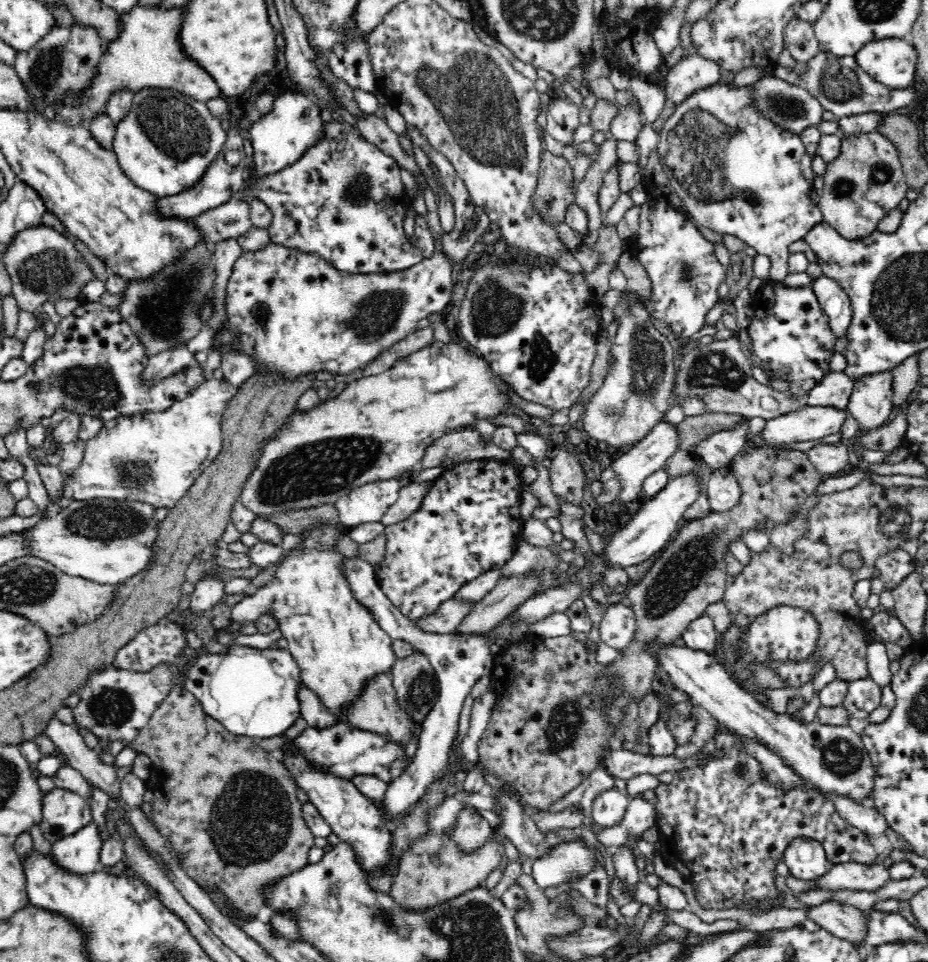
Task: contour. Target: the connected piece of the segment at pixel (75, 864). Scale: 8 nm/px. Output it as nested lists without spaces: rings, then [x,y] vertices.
[[[92,816],[90,822],[80,826],[74,834],[53,843],[53,855],[74,872],[94,872],[95,869],[102,869],[103,834],[99,822]]]

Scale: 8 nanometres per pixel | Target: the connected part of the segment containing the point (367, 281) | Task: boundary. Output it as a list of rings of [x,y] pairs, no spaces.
[[[438,240],[430,258],[406,271],[389,273],[344,272],[324,257],[299,248],[270,242],[256,251],[242,251],[227,280],[227,323],[230,348],[253,358],[254,383],[260,387],[281,386],[312,378],[318,372],[334,376],[364,371],[380,355],[416,330],[416,324],[430,314],[445,313],[452,294],[452,272],[457,264],[453,253]]]

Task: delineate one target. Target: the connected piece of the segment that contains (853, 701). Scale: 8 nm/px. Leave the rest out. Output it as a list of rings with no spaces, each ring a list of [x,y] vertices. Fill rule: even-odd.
[[[870,677],[849,683],[843,706],[855,718],[865,718],[877,710],[882,702],[883,687]]]

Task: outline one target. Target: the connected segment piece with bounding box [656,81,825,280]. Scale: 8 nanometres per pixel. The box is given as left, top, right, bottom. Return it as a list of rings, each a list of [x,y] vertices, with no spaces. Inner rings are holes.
[[[718,81],[706,86],[706,88],[692,90],[690,96],[686,96],[680,104],[676,104],[673,114],[664,122],[659,136],[659,143],[656,149],[658,162],[664,166],[663,170],[671,182],[670,190],[677,193],[682,200],[682,208],[686,213],[694,218],[694,222],[698,222],[702,226],[706,226],[706,228],[711,228],[714,232],[733,234],[741,238],[747,246],[752,246],[752,248],[756,249],[756,252],[769,258],[771,268],[769,269],[768,279],[783,280],[786,273],[788,273],[787,261],[790,255],[788,246],[792,242],[798,242],[798,240],[805,238],[814,226],[822,224],[825,218],[820,208],[814,207],[810,197],[808,197],[808,190],[812,187],[815,177],[811,167],[813,157],[806,152],[805,144],[800,134],[790,131],[784,125],[778,124],[778,122],[774,121],[774,118],[768,117],[761,110],[760,99],[758,99],[758,85],[734,86],[730,82]]]

